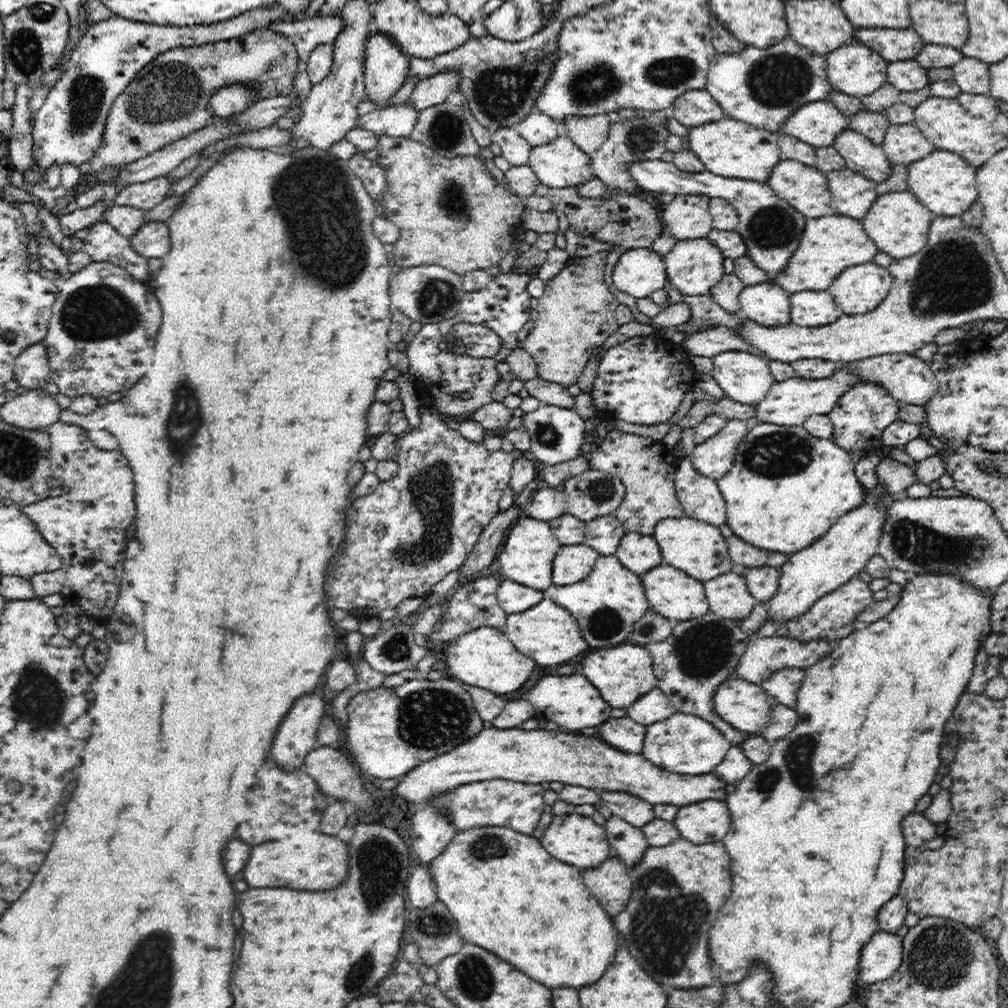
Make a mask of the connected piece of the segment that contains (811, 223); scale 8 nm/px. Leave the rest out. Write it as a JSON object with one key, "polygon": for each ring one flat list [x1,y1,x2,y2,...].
{"polygon":[[835,212,832,215,808,219,801,243,793,258,789,260,789,267,772,278,771,282,780,285,789,293,804,290,827,291,834,279,846,268,872,263,878,251,880,250,877,244,866,235,866,230,859,220]]}

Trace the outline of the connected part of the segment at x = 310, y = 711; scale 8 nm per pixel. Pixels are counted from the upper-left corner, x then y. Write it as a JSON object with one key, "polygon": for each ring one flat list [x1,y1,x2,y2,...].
{"polygon":[[321,687,312,690,310,694,306,694,302,698,298,698,298,702,294,702,294,706,290,708,290,714,282,720,282,724,280,724,278,732,276,732,276,738,274,738,274,744,272,744,272,752,270,752,274,762,278,762,286,770,303,766,306,754,319,744,317,730,322,717,326,716,327,705,322,695]]}

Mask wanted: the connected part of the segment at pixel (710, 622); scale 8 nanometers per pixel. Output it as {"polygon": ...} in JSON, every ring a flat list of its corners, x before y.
{"polygon":[[709,610,702,616,676,624,666,640,646,646,653,661,657,687,666,693,677,711,710,721,733,746,737,746,750,733,742,732,720,718,715,713,713,698,718,686,735,676,749,640,749,636,739,627,739,621,722,618]]}

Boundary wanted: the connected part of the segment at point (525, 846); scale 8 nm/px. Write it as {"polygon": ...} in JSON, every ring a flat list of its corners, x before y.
{"polygon":[[506,827,471,828,461,833,455,833,453,841,440,856,431,862,430,867,436,883,438,898,450,908,450,912,456,918,459,934,464,942,475,944,496,954,499,959,505,960,506,963,514,966,514,969,526,974,530,979,544,984,546,988,550,990,574,988,579,992,581,988,598,982,604,976,606,968,612,964,614,954,618,950,618,936,620,936,614,925,613,917,604,912,604,907,594,900,591,892,586,890,586,886,582,882,581,869,574,868,570,864,562,864,560,860,552,858,536,838,524,836,521,832]]}

